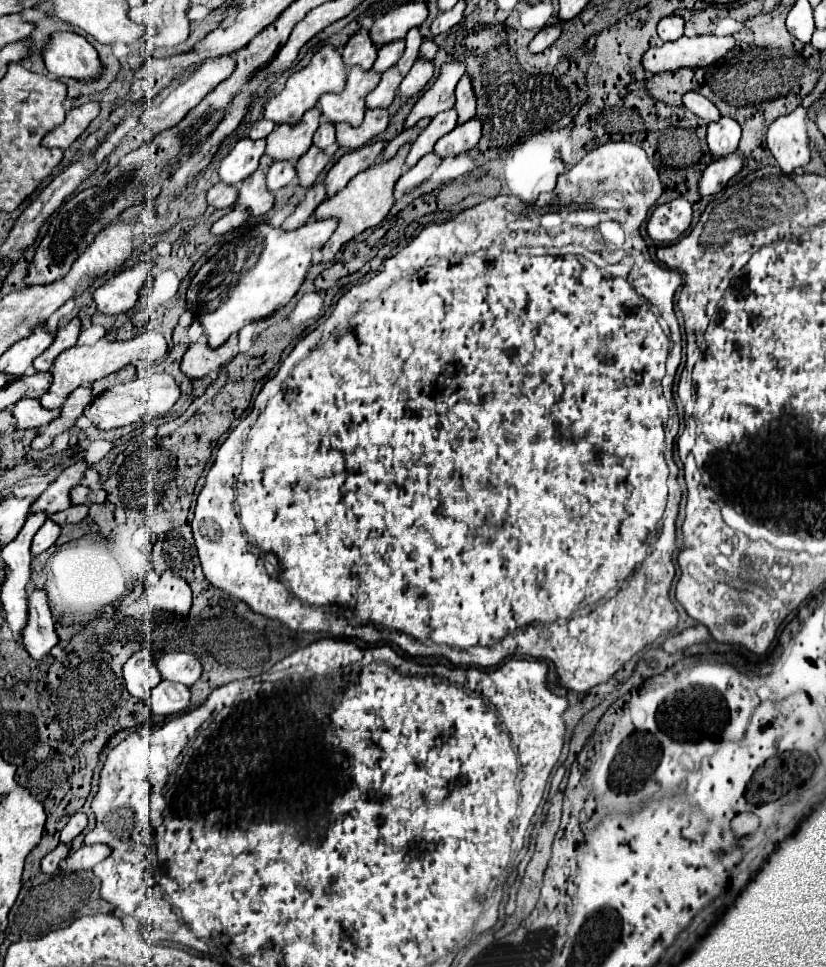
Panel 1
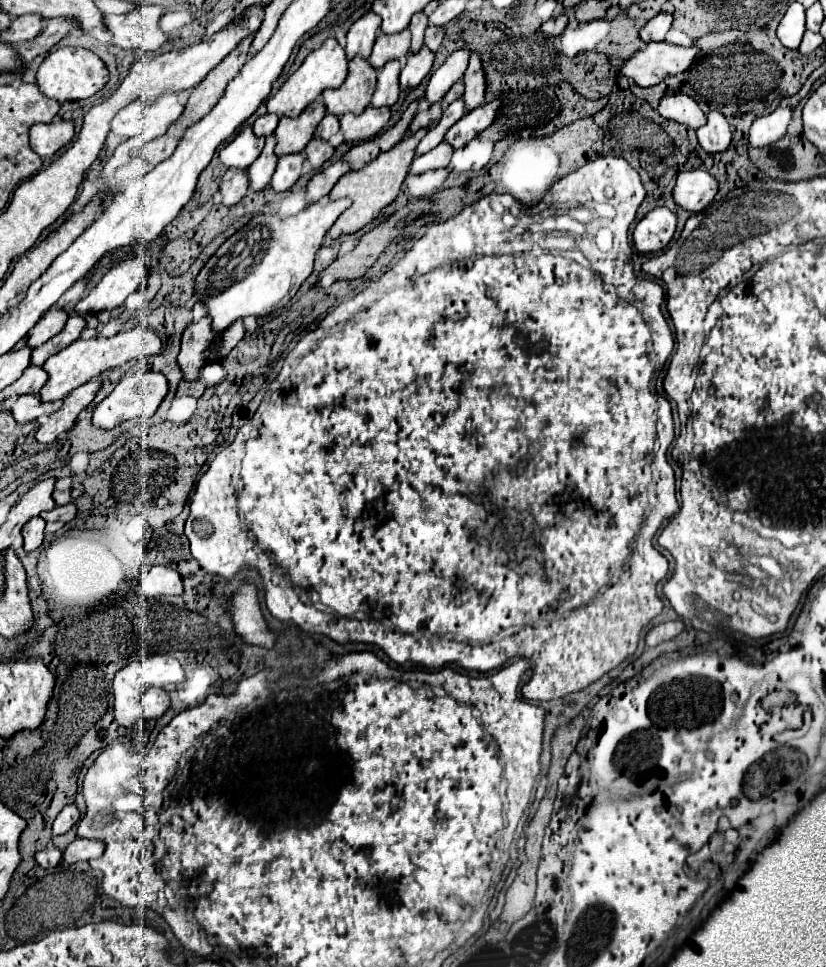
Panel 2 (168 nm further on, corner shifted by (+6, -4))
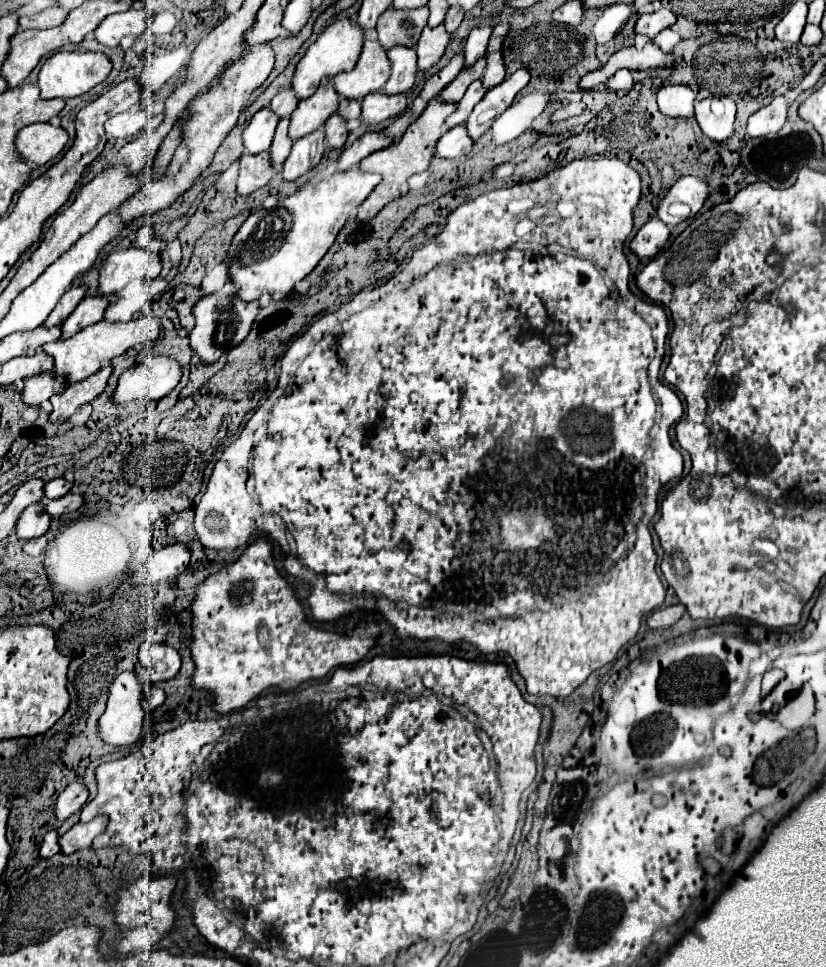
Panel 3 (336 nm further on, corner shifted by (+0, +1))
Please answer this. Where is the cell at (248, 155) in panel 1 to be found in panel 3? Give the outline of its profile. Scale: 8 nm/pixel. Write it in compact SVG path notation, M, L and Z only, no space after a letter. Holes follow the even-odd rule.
M270 106L256 112L254 118L250 120L248 128L242 134L244 152L258 154L258 152L268 150L270 144L272 144L272 136L274 136L278 122L280 122L280 118L270 110Z

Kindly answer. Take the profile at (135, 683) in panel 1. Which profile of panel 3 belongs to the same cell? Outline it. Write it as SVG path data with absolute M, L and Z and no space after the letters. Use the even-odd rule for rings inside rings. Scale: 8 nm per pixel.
M122 672L110 686L106 710L98 720L98 736L102 738L102 742L112 744L112 746L128 746L128 744L134 744L140 740L142 720L144 720L144 710L142 710L140 698L142 698L142 686L140 686L136 674Z

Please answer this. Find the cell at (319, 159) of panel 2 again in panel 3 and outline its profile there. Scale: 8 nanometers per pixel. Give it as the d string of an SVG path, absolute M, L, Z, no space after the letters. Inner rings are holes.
M338 114L330 116L324 124L324 130L326 130L326 144L332 146L332 148L342 148L344 142L346 142L346 136L348 136L348 128L346 128L346 120Z

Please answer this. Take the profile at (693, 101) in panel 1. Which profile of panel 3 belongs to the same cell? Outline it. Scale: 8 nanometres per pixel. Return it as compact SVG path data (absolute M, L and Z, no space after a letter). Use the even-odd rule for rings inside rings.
M668 84L662 86L656 92L658 98L658 108L664 116L670 118L692 118L694 114L694 98L696 94L692 92L690 86L676 86L676 84Z

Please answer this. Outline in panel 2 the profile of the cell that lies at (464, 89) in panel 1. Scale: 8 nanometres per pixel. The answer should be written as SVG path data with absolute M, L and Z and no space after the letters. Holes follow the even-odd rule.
M470 55L470 63L466 73L462 75L464 81L464 105L466 111L476 109L478 105L484 103L484 73L482 73L482 65L480 65L480 55Z

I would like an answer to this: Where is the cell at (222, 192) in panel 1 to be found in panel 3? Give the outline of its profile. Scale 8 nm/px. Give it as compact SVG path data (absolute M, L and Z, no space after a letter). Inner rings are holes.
M270 152L262 154L242 154L240 158L240 176L238 176L238 194L248 196L260 188L264 188L276 170L270 160Z

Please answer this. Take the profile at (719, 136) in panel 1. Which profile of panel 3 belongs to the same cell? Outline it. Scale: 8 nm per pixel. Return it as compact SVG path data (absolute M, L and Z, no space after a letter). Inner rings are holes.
M714 96L694 104L694 118L702 132L716 142L724 142L734 132L734 116L736 104L728 96Z

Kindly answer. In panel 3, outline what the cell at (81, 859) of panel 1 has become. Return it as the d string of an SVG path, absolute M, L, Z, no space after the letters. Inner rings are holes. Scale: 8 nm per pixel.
M96 816L90 822L76 822L66 834L58 838L64 854L72 854L80 848L90 848L92 840L106 828L106 816Z

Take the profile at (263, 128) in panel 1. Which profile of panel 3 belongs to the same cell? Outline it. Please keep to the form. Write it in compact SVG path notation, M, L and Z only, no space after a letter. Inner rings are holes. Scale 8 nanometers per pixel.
M292 86L282 88L282 90L272 98L272 104L270 104L270 108L274 108L274 112L276 112L280 118L290 116L290 114L296 110L296 106L298 106L298 96L296 96L296 92L292 90Z

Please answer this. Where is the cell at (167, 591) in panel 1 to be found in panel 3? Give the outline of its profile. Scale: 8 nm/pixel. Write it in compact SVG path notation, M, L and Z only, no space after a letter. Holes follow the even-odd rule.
M174 542L152 552L148 560L148 574L152 582L164 582L170 578L178 578L190 562L190 546L182 542Z

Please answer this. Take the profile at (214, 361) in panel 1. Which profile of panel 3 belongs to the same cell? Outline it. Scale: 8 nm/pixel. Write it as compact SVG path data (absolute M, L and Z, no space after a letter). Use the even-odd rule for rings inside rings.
M228 278L220 292L208 294L194 304L192 312L196 318L196 326L190 332L190 346L204 362L216 362L222 354L226 354L230 348L240 344L248 336L252 322L258 316L258 310L260 310L258 300L244 302L236 296L236 292L238 292L238 286Z

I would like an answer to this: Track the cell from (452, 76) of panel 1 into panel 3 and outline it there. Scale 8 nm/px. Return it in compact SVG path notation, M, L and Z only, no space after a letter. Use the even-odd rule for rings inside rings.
M482 26L482 28L474 28L468 36L468 42L466 42L466 48L464 48L464 66L470 66L474 64L476 60L480 60L484 54L486 54L486 48L488 48L488 40L492 36L492 30L494 26Z

